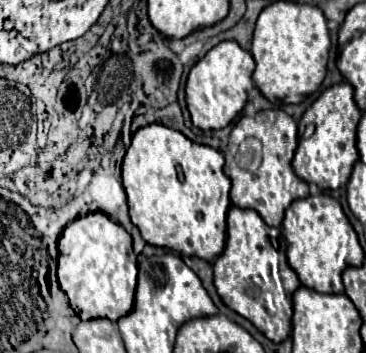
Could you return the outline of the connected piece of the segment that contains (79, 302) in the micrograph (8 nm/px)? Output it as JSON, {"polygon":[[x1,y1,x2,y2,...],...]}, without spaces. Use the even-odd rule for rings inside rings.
{"polygon":[[99,211,75,219,65,227,59,239,57,277,73,311,83,321,97,317,117,321,119,317,129,315,135,305,137,287,137,257,131,247,131,235]]}

